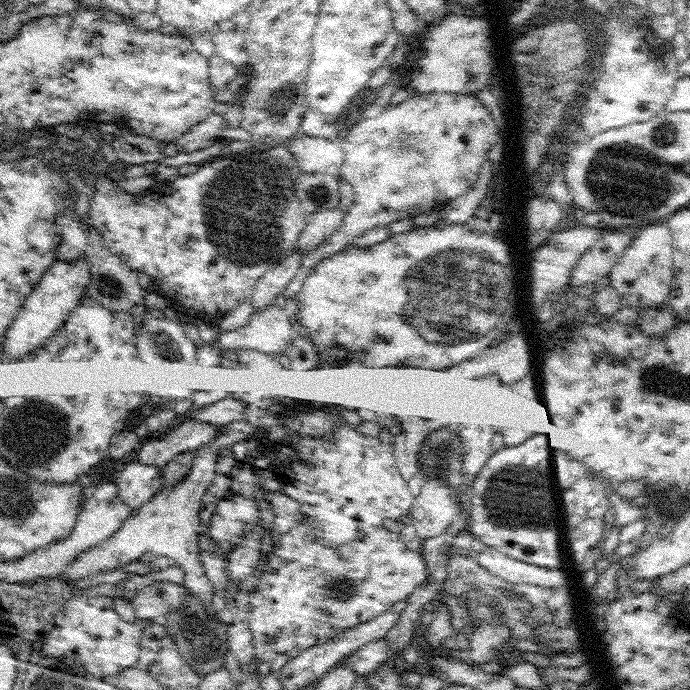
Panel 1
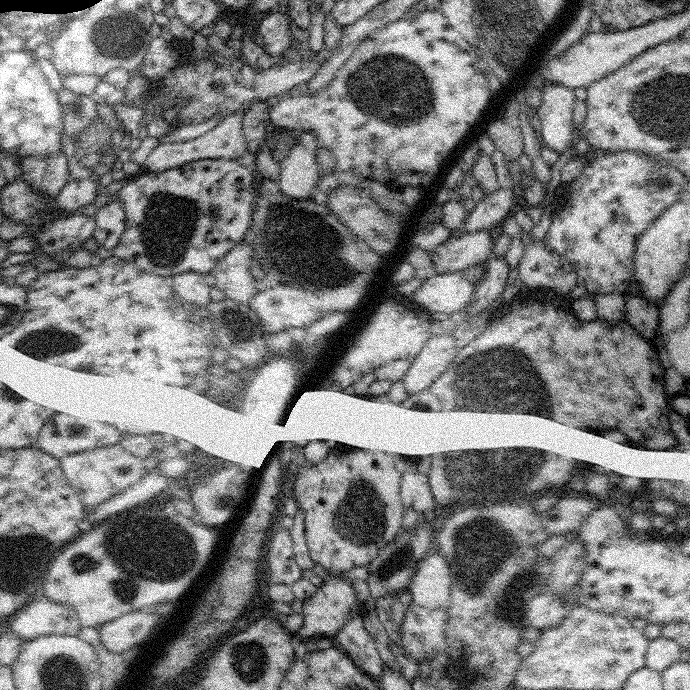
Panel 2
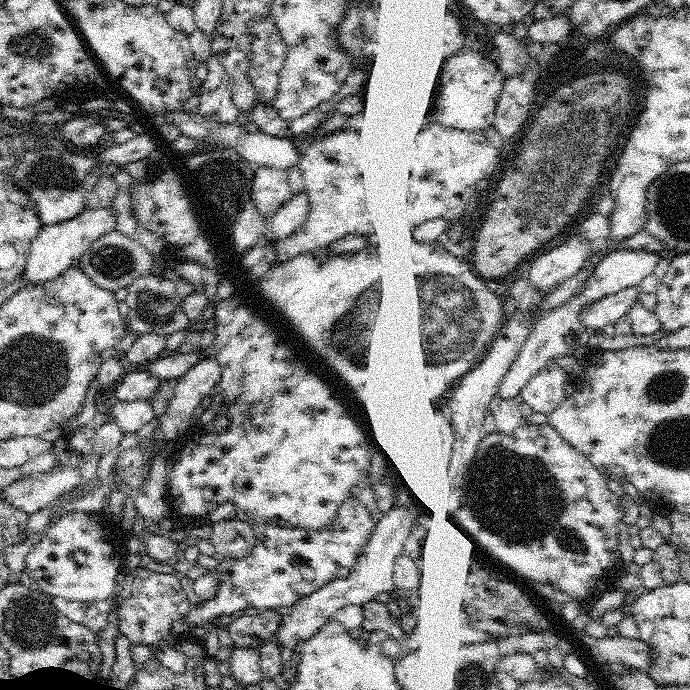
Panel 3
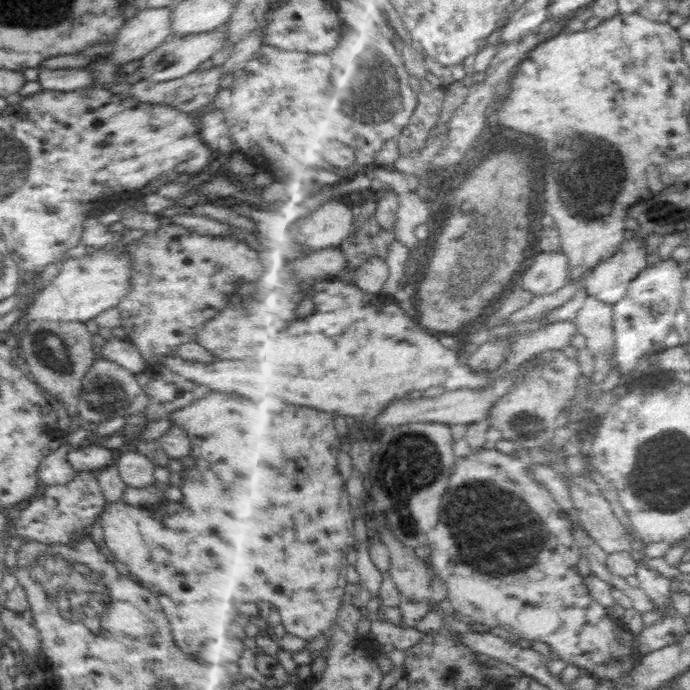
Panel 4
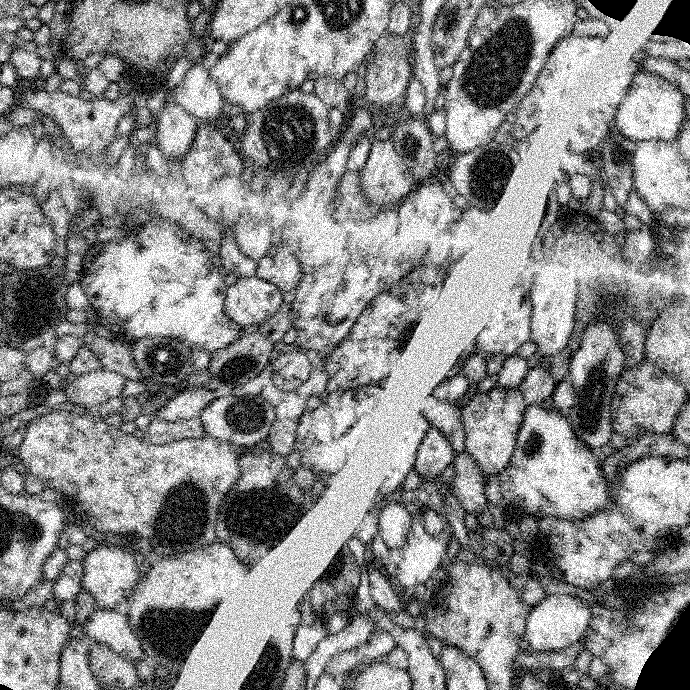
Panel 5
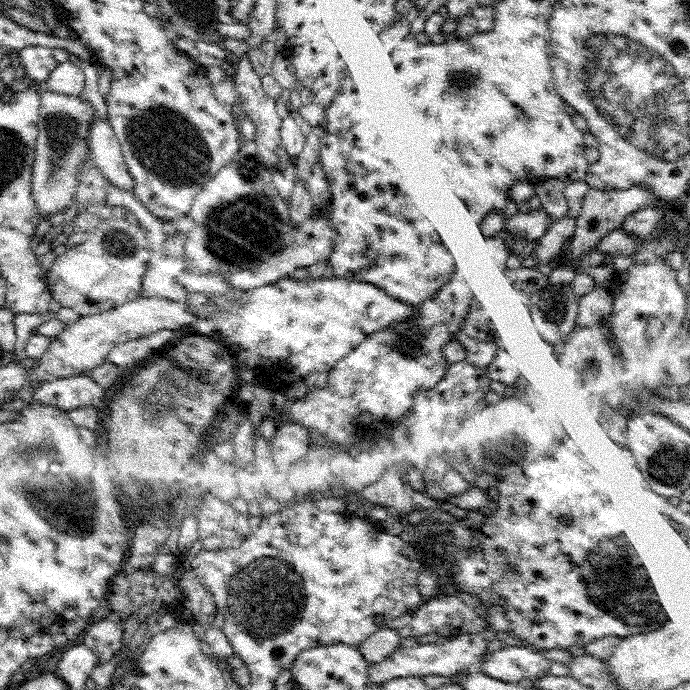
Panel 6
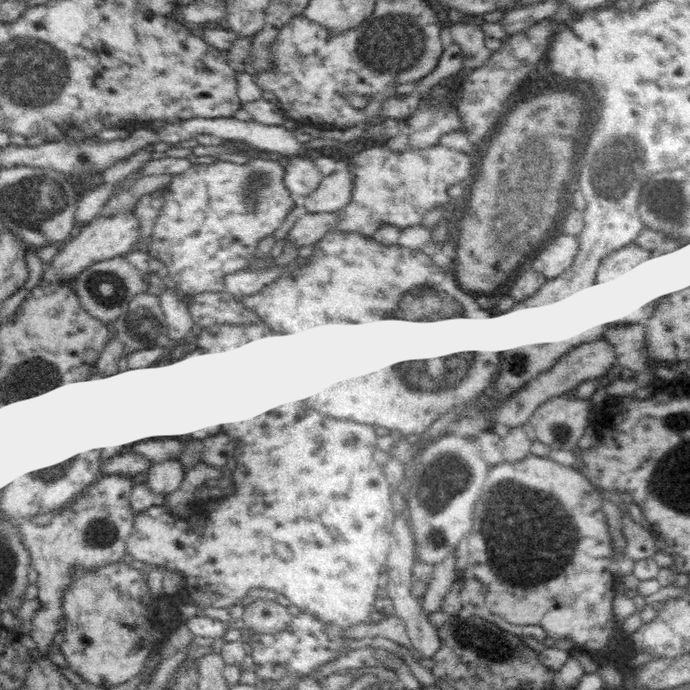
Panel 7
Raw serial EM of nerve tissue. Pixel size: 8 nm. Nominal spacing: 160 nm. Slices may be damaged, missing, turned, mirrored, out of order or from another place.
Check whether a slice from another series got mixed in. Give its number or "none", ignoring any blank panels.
5

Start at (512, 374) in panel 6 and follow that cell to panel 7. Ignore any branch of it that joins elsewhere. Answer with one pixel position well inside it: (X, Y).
(179, 325)

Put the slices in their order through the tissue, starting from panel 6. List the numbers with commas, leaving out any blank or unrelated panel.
6, 4, 7, 3, 1, 2

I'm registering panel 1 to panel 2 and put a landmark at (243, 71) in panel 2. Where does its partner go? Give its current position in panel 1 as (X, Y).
(471, 632)

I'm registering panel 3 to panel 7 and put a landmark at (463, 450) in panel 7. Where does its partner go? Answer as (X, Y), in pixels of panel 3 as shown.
(458, 413)

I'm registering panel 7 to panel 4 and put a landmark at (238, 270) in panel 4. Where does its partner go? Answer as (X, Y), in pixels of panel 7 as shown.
(258, 201)

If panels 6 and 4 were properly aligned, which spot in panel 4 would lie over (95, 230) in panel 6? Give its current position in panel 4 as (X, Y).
(547, 433)

